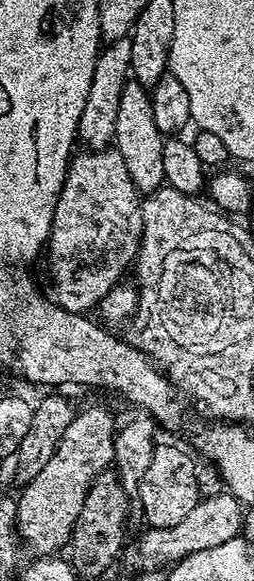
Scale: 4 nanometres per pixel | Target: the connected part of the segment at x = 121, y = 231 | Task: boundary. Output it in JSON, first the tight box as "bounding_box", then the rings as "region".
{"bounding_box":[48,149,142,315],"region":[[[107,149],[104,151],[83,150],[81,154],[75,154],[70,160],[70,166],[66,169],[66,180],[54,206],[54,220],[50,226],[50,238],[48,240],[48,255],[50,251],[50,279],[54,282],[54,292],[52,292],[54,302],[59,307],[63,307],[68,313],[86,315],[90,313],[90,310],[93,312],[99,306],[105,295],[120,283],[120,280],[123,278],[121,275],[129,267],[131,270],[132,264],[137,260],[138,246],[142,240],[142,204],[140,202],[139,192],[134,190],[132,181],[128,177],[128,165],[124,165],[124,157],[120,157],[117,149]]]}

